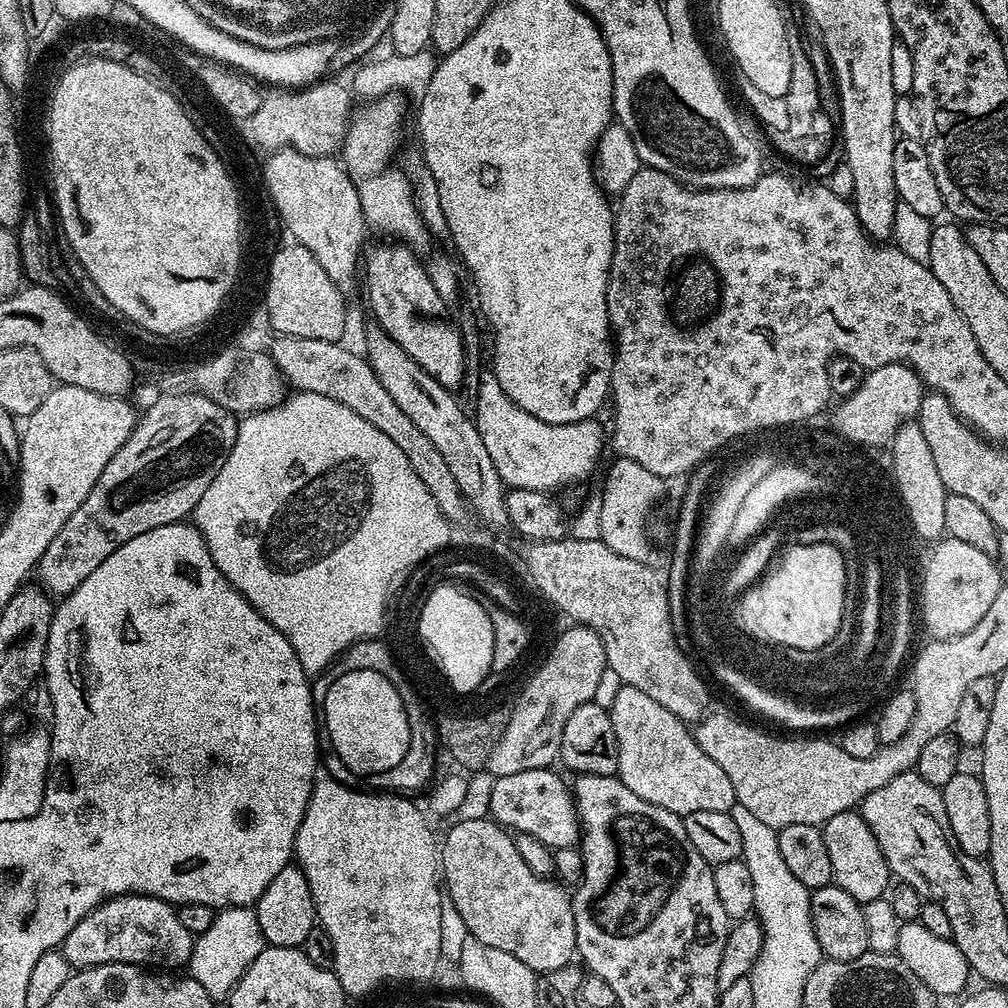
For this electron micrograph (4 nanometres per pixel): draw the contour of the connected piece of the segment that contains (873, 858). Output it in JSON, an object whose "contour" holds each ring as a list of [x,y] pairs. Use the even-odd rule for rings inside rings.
{"contour":[[[859,811],[834,814],[822,826],[826,850],[830,853],[830,866],[834,884],[850,895],[861,906],[879,900],[889,891],[890,873],[888,863],[874,838],[874,830],[864,821]]]}

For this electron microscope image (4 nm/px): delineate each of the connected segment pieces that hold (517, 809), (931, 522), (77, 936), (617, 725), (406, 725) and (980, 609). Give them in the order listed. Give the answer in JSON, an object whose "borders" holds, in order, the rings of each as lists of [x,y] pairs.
{"borders":[[[[546,767],[538,770],[522,770],[522,774],[506,774],[495,777],[492,782],[488,811],[491,819],[495,820],[497,824],[513,833],[525,832],[530,834],[534,838],[538,838],[538,842],[542,842],[550,850],[571,849],[582,835],[580,818],[576,814],[576,801],[569,785],[563,784],[559,774],[552,771],[551,767]]],[[[909,422],[903,424],[901,428],[892,435],[890,441],[890,449],[892,448],[892,472],[897,477],[894,478],[896,484],[902,485],[904,488],[904,500],[910,501],[907,507],[910,510],[908,521],[911,524],[911,531],[921,536],[924,540],[932,540],[936,542],[945,535],[944,523],[946,522],[946,506],[944,505],[944,497],[946,489],[942,478],[938,478],[938,466],[934,466],[934,454],[930,454],[930,446],[926,443],[926,434],[922,434],[919,423]]],[[[129,894],[104,901],[65,938],[62,951],[74,970],[88,968],[88,958],[112,958],[112,964],[187,965],[192,956],[194,937],[182,926],[180,913],[173,905],[153,896]]],[[[625,684],[614,694],[614,702],[610,709],[614,738],[618,746],[618,778],[627,788],[634,790],[638,798],[650,802],[654,806],[662,806],[662,810],[670,810],[681,818],[691,812],[714,810],[715,812],[731,812],[736,803],[734,786],[730,786],[730,778],[726,778],[726,770],[698,746],[693,729],[683,720],[679,720],[666,706],[654,702],[650,694],[644,694],[634,686]]],[[[354,670],[337,678],[322,705],[322,724],[328,727],[328,740],[336,751],[333,752],[335,759],[344,762],[355,774],[361,777],[364,775],[364,778],[371,778],[374,774],[385,773],[398,766],[398,762],[406,758],[406,750],[410,746],[410,722],[406,706],[395,686],[374,670]]],[[[944,538],[933,548],[920,580],[920,616],[932,640],[952,640],[982,622],[1000,589],[1001,569],[989,553],[970,546],[970,542]]]]}

